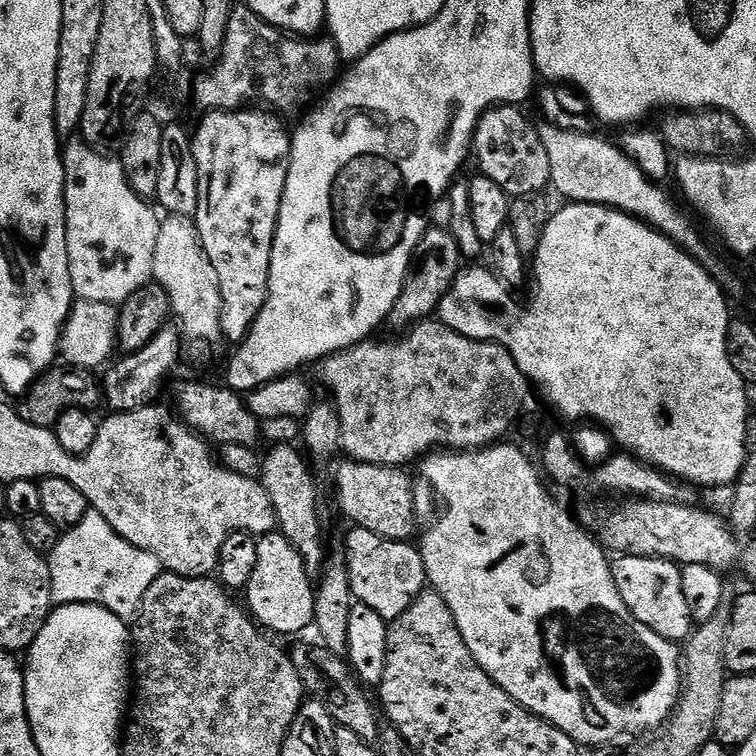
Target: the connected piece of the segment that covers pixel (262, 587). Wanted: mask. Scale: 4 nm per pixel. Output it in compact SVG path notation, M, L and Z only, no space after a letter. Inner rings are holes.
M273 530L259 537L258 558L254 562L254 570L250 574L246 589L246 608L253 621L269 633L281 632L284 636L311 629L314 624L316 593L313 581L308 579L310 573L305 568L298 550L290 546L290 542L281 532Z

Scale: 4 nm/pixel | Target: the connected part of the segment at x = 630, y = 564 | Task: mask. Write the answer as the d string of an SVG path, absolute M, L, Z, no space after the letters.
M621 556L615 557L612 564L612 577L622 594L622 602L642 622L650 626L654 634L673 642L687 641L694 631L694 621L690 606L686 606L686 594L682 594L681 565L670 560L660 560L657 556Z

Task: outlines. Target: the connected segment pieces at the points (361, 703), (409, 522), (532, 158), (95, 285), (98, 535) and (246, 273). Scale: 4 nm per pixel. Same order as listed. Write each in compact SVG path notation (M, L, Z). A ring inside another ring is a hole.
M319 643L316 644L300 644L290 652L294 666L304 683L305 693L328 711L328 717L332 720L333 725L346 730L354 730L354 734L359 740L375 741L379 737L382 727L380 722L376 722L377 705L373 701L373 705L368 701L368 696L364 693L367 691L353 676L345 657L330 651L329 648L323 647Z
M344 458L336 468L336 504L340 512L349 520L349 525L365 528L387 540L411 541L416 532L416 492L412 489L412 480L403 467L370 465L366 462Z
M502 104L489 108L481 116L476 134L472 137L474 160L480 163L479 171L490 182L498 182L509 198L531 198L543 193L551 185L550 159L542 146L537 127L520 113L519 107Z
M80 138L69 139L62 155L66 250L75 299L119 306L152 280L161 217L149 201L134 194L119 159L96 151Z
M89 510L72 528L61 535L58 546L47 557L53 605L97 604L113 612L119 620L132 622L152 583L162 575L158 558L122 538L102 518Z
M208 110L203 115L196 132L194 128L191 133L198 170L198 210L194 219L206 258L220 283L221 337L239 346L268 297L272 247L288 177L288 157L292 155L292 137L275 115L264 110Z

